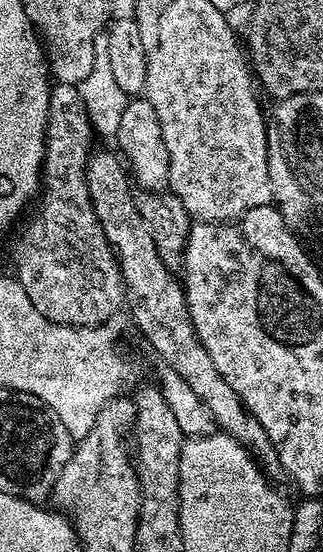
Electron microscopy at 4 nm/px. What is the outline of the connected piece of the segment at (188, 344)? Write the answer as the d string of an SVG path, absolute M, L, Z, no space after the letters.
M96 148L88 157L87 186L97 223L119 258L126 312L131 312L140 335L151 344L152 351L163 360L162 364L177 371L177 375L181 375L181 379L193 387L197 399L209 407L209 415L213 415L216 426L244 445L268 474L278 474L281 469L279 456L269 435L265 435L265 427L257 423L237 391L233 391L233 387L221 379L217 367L213 367L213 359L209 359L209 351L205 351L193 327L180 278L165 267L165 263L161 263L161 255L157 255L157 246L153 244L153 235L149 235L149 227L145 227L145 219L141 219L141 211L137 211L128 170L124 162L112 153Z

